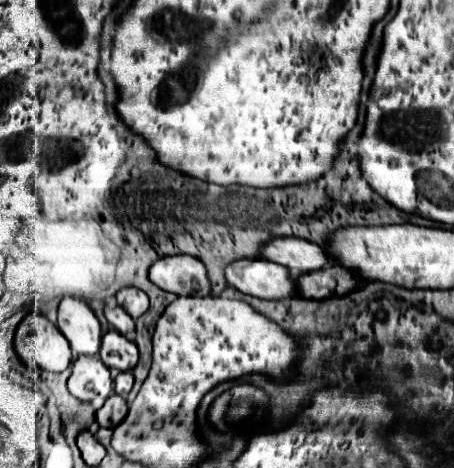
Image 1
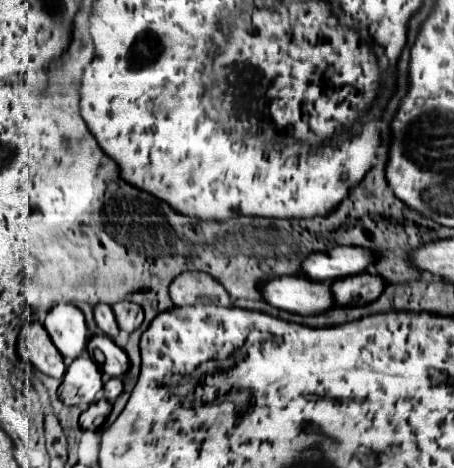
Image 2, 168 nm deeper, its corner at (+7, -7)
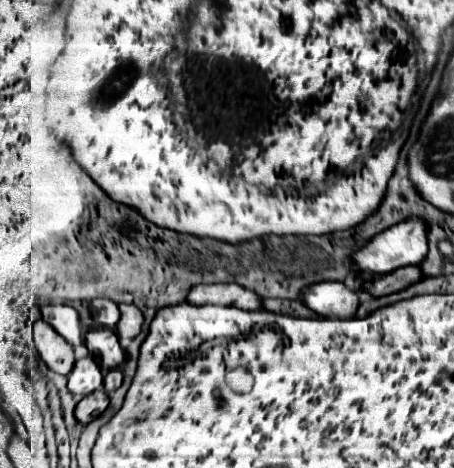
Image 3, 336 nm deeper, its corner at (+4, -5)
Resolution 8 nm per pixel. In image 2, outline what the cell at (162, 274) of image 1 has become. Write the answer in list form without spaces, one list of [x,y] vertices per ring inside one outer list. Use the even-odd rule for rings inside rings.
[[[183,272],[169,286],[169,294],[175,306],[191,304],[219,304],[233,306],[233,300],[225,288],[205,272]]]

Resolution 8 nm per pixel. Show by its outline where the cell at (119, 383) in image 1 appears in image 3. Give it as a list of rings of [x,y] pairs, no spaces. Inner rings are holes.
[[[110,370],[106,376],[104,376],[104,390],[110,394],[114,392],[116,388],[120,388],[122,384],[122,372],[120,370]]]

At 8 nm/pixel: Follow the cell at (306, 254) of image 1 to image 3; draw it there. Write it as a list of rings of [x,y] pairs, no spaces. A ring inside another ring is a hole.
[[[408,218],[408,222],[400,222],[396,226],[390,226],[388,230],[376,234],[372,240],[368,240],[366,246],[352,252],[352,268],[356,272],[372,272],[372,274],[388,274],[402,266],[416,266],[424,260],[424,254],[428,252],[428,244],[424,238],[424,222],[420,218]]]

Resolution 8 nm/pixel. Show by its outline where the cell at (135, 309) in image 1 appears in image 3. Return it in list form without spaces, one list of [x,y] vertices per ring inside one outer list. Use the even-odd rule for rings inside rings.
[[[120,304],[120,320],[118,320],[118,326],[116,326],[116,334],[120,338],[130,338],[132,340],[134,336],[140,334],[142,322],[144,322],[144,316],[142,316],[138,306]]]

